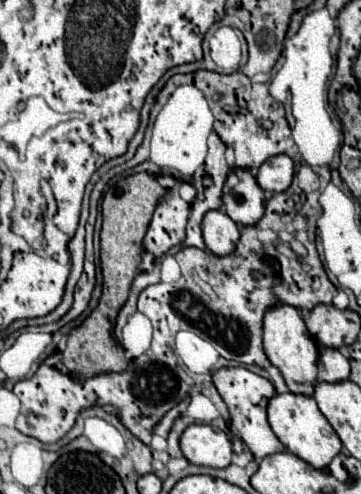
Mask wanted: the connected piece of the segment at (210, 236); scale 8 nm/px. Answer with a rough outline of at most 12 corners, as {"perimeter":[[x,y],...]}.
{"perimeter":[[219,209],[203,217],[203,239],[211,253],[229,255],[239,225]]}

